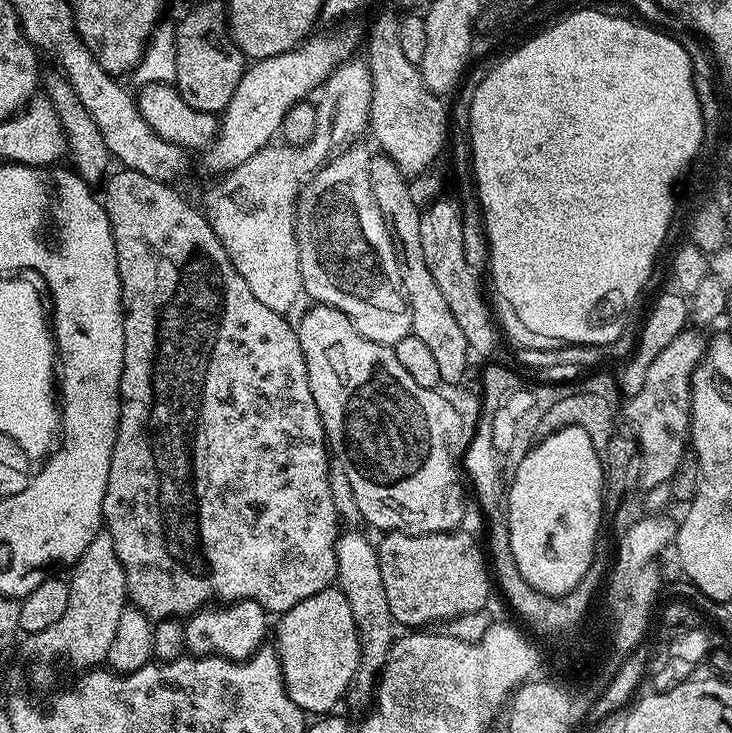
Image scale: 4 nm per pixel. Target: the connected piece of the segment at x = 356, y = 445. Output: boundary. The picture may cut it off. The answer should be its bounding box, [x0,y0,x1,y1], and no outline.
[295,303,466,533]

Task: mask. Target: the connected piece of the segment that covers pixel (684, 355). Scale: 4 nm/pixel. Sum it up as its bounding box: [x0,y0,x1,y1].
[627,326,708,489]

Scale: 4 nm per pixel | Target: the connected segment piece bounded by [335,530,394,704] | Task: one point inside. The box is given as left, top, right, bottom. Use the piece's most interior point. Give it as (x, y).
(358, 575)

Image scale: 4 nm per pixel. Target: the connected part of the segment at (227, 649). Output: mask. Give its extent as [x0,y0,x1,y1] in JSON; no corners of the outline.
[183,600,270,660]

